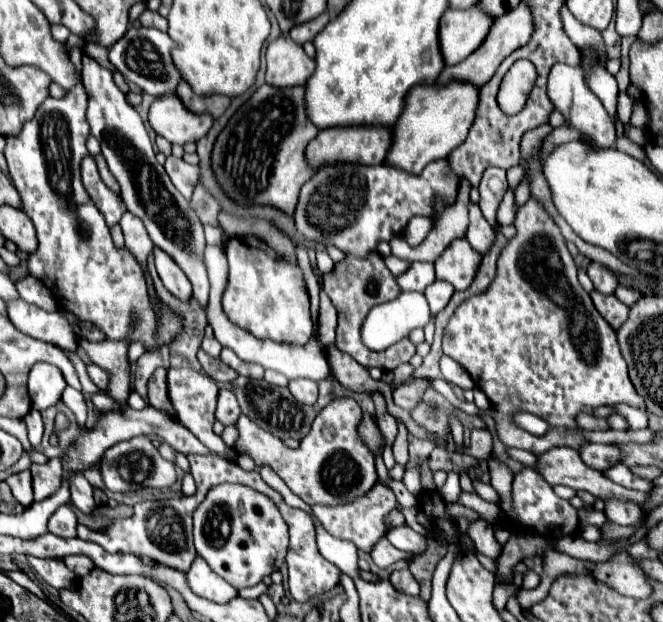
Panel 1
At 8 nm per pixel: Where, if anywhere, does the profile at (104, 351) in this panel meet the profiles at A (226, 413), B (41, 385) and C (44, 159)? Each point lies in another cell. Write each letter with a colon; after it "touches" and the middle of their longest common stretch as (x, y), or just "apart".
A: apart
B: apart
C: touches (116, 341)

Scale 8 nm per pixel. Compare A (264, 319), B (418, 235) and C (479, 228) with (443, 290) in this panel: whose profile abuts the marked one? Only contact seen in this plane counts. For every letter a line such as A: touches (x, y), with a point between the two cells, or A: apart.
A: apart
B: apart
C: apart

